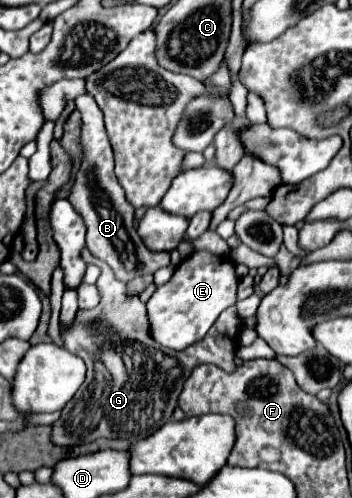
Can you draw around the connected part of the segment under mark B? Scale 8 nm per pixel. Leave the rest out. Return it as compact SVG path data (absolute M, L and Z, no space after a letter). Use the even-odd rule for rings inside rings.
M90 94L76 98L76 108L82 112L82 144L84 144L84 162L76 174L74 188L68 196L74 210L84 218L86 224L86 248L92 256L104 260L112 270L116 280L130 282L136 276L154 274L158 268L170 266L170 252L150 252L140 242L134 228L134 206L126 202L126 192L114 176L114 156L106 136L104 116L96 100ZM90 176L94 186L90 185Z

